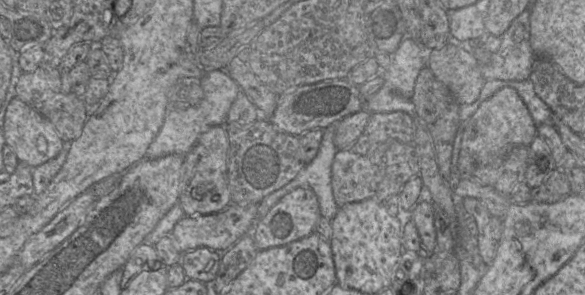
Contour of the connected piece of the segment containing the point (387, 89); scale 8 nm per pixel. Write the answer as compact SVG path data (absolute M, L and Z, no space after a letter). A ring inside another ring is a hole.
M404 37L396 51L390 54L389 66L380 68L379 76L384 79L383 86L376 93L365 97L363 109L371 113L403 111L412 118L417 115L412 97L416 79L421 69L427 66L427 56L430 51L432 50L424 48L419 41Z

